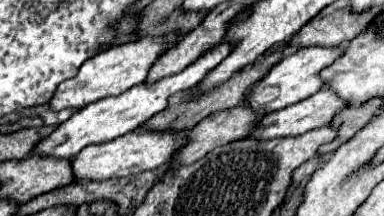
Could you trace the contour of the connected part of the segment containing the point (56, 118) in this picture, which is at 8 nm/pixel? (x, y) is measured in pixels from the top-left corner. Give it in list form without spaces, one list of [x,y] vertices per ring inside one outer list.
[[[38,105],[36,109],[26,109],[24,113],[32,113],[32,115],[42,115],[46,125],[60,125],[62,121],[66,121],[74,111],[52,111],[48,109],[48,105]]]

